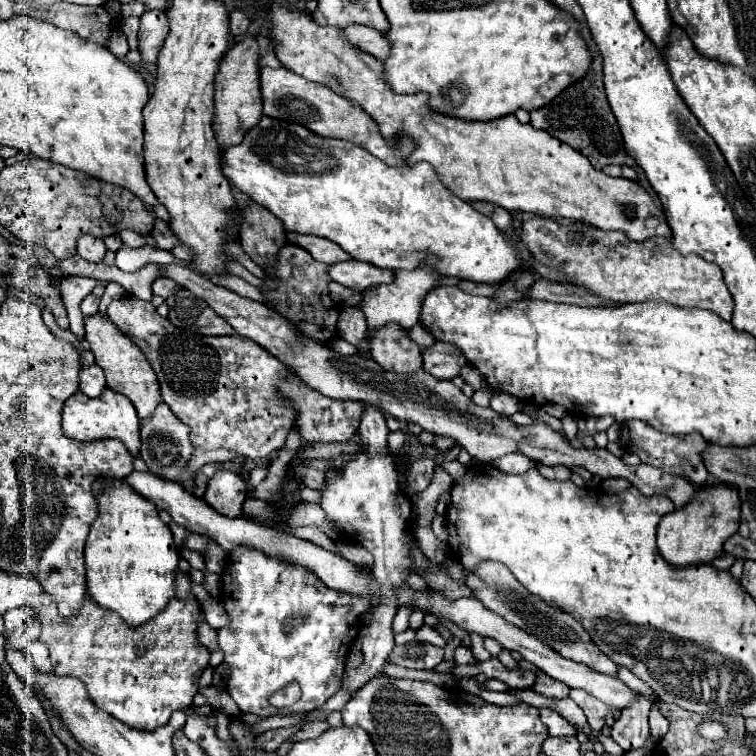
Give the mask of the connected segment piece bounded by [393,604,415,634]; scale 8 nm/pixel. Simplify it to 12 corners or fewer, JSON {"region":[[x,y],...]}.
{"region":[[405,604],[399,608],[393,630],[395,634],[409,628],[409,616],[415,608]]}

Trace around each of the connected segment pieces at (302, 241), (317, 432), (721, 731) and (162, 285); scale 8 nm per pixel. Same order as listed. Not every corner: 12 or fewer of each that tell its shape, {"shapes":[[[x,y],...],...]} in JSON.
{"shapes":[[[287,234],[315,260],[337,264],[351,260],[341,246],[327,238]],[[295,374],[277,392],[293,404],[305,446],[347,442],[363,404],[333,400]],[[703,722],[699,734],[707,740],[723,740],[727,728],[717,722]],[[159,278],[153,294],[169,298],[177,292],[175,280]]]}

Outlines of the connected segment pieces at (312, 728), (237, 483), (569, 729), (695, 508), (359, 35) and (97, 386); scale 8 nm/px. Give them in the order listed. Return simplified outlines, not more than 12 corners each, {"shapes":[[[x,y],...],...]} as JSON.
{"shapes":[[[327,720],[309,722],[293,736],[295,742],[321,736],[329,730]],[[219,470],[205,500],[227,518],[243,514],[247,484],[237,470]],[[543,708],[541,720],[551,736],[577,736],[577,730],[557,712]],[[709,484],[661,518],[675,566],[711,564],[739,530],[735,486]],[[359,24],[343,32],[359,50],[389,58],[385,34]],[[83,368],[79,390],[87,396],[103,392],[99,368]]]}

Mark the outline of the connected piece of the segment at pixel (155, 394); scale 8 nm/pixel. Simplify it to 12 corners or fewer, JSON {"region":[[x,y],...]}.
{"region":[[101,312],[85,338],[107,386],[141,420],[161,402],[145,354]]}

